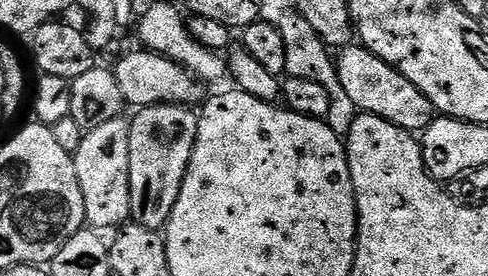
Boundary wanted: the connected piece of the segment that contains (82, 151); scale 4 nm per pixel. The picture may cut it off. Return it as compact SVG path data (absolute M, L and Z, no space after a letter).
M121 117L114 121L106 121L106 125L98 125L98 129L85 131L82 145L78 145L75 153L76 172L78 173L78 185L82 189L82 201L84 202L84 217L87 226L92 229L100 227L112 227L119 229L131 220L130 213L130 129L129 120Z

